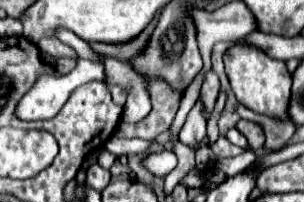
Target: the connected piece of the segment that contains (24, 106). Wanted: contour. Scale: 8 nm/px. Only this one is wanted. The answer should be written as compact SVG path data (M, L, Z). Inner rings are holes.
M78 59L76 69L66 75L40 75L16 105L16 117L24 121L54 117L76 87L94 79L104 81L102 69L104 67L100 63Z

